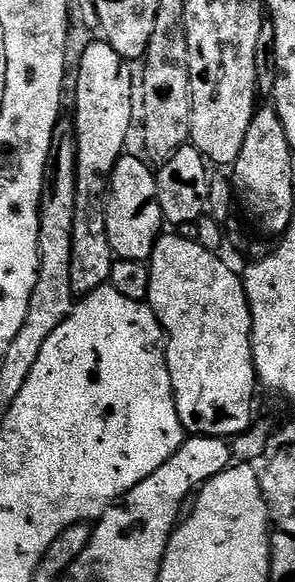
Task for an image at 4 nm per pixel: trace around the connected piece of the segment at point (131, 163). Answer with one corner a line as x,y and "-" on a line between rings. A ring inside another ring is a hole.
128,152
116,161
110,179
110,197
106,202
106,233
117,259
143,264
151,259
156,240
162,234
160,203
154,200
156,193
156,174
142,159
135,158
132,152

